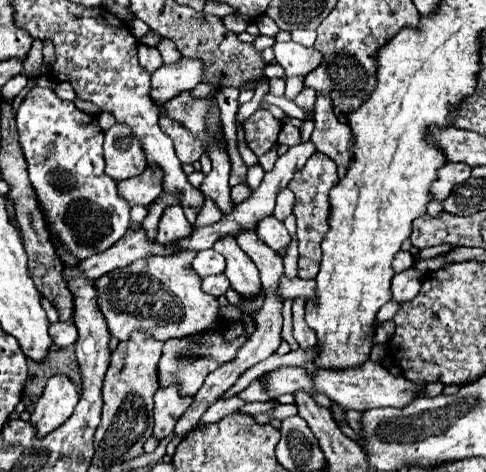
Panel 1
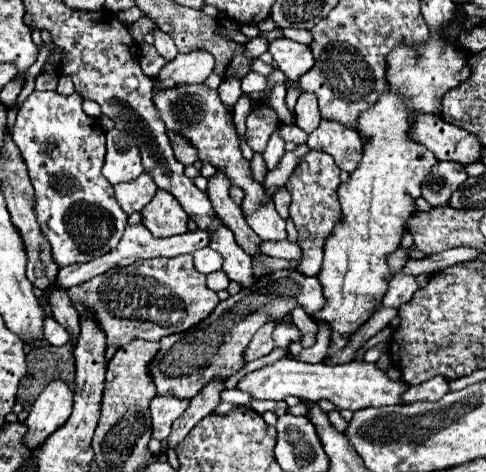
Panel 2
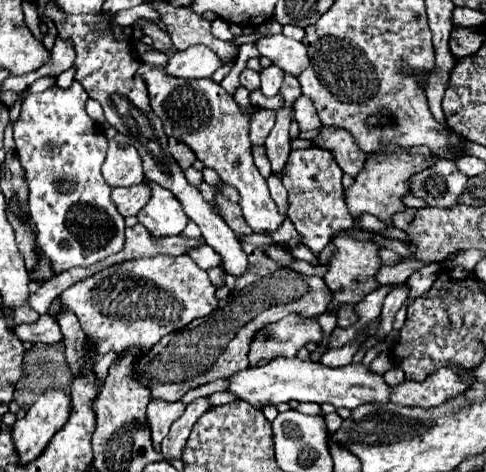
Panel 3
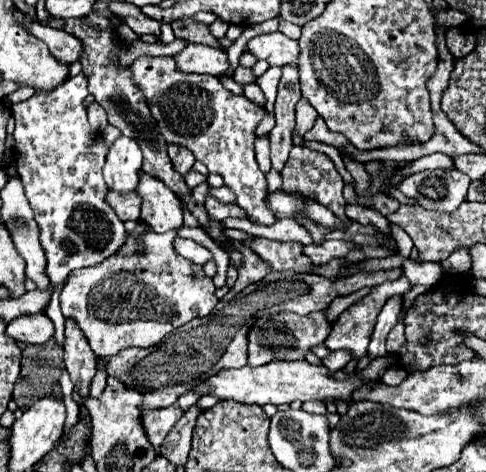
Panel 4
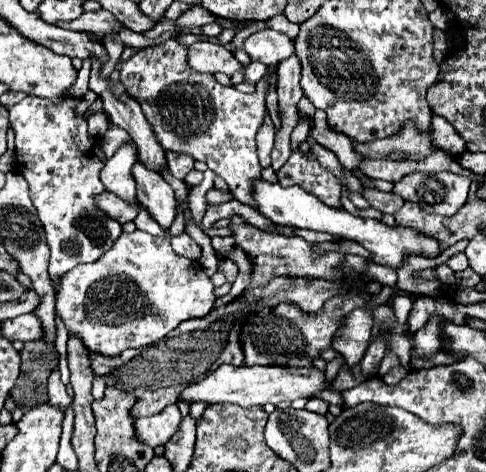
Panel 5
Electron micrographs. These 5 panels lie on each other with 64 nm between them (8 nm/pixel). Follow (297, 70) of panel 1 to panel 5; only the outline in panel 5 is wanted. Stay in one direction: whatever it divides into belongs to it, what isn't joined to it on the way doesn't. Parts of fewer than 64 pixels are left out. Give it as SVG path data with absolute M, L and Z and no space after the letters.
M272 28L260 30L244 40L242 46L252 60L258 60L266 66L278 64L280 60L288 58L294 52L294 44L286 34L280 34Z

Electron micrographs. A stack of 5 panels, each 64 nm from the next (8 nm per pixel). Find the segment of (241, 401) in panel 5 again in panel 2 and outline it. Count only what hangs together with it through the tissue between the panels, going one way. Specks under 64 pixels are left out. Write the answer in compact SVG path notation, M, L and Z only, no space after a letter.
M284 356L270 366L248 372L244 378L240 378L236 388L242 392L248 392L252 400L276 400L278 402L278 400L286 400L288 396L296 396L304 402L330 400L338 410L348 408L354 412L354 410L368 408L368 406L398 404L400 394L406 390L406 384L392 382L376 364L368 364L368 362L352 360L348 364L328 366L324 362L308 364L308 362L294 360L292 356Z

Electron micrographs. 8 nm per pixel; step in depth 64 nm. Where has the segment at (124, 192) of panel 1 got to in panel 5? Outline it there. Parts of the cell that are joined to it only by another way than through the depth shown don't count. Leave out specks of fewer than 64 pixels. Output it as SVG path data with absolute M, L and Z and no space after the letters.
M102 192L100 196L96 196L96 206L100 210L108 212L108 216L112 216L112 220L118 220L120 224L136 218L136 206L124 202L122 198L118 198L112 192Z

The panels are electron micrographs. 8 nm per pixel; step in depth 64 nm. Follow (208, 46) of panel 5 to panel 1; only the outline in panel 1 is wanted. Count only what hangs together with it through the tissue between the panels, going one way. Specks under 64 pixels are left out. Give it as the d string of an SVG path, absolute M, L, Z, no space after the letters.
M180 58L176 64L164 64L152 74L152 100L162 104L184 90L192 90L204 80L204 62L200 58Z

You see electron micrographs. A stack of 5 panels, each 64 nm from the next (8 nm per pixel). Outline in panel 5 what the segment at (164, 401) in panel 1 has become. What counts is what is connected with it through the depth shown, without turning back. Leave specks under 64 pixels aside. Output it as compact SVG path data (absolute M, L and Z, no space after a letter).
M176 404L164 408L160 414L138 418L134 422L136 440L140 440L142 444L146 444L150 448L166 444L174 436L176 428L180 426L180 420L182 420L182 416L180 416L180 410Z

